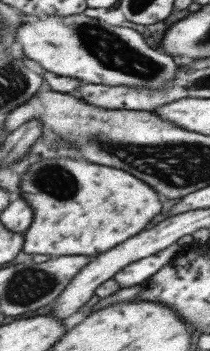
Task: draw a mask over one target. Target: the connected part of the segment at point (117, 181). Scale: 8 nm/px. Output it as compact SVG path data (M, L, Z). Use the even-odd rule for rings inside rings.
M41 158L24 171L19 182L18 196L32 208L32 224L24 232L22 244L22 252L26 254L94 256L138 234L160 212L157 192L152 192L148 184L128 172L82 160Z

